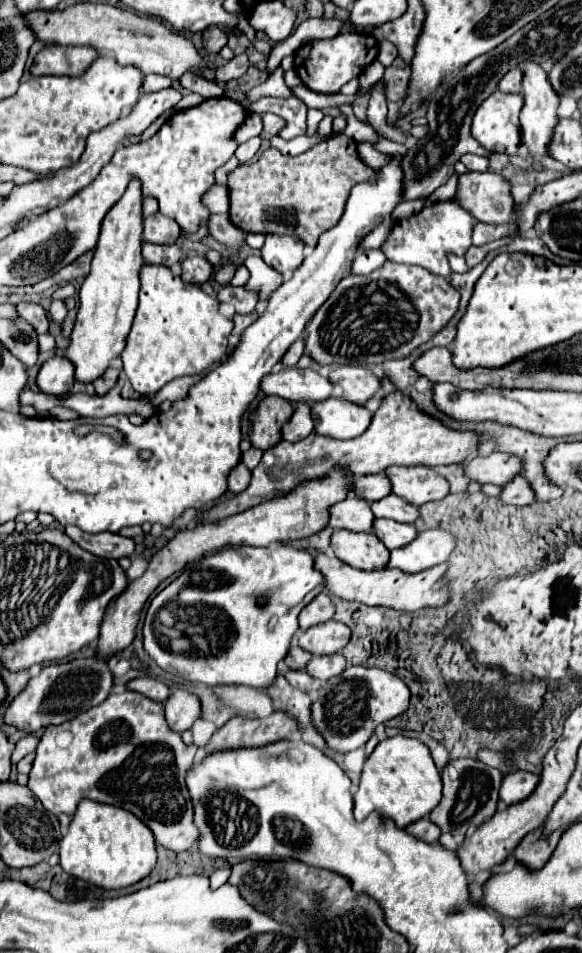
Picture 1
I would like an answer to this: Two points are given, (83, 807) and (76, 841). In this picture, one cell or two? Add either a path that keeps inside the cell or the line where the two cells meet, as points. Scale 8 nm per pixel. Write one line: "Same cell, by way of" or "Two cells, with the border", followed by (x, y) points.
Same cell, by way of (74, 838)

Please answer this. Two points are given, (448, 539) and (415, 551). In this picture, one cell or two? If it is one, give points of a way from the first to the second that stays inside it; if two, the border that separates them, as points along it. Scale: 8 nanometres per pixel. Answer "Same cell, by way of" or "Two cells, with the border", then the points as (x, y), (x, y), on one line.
Same cell, by way of (439, 542)

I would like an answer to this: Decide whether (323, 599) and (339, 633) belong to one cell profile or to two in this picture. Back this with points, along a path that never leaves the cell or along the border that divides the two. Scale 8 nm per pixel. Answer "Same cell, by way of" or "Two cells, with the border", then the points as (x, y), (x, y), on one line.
Two cells, with the border (300, 632), (309, 630), (310, 628), (312, 628), (312, 626), (317, 626), (318, 624), (333, 619)

